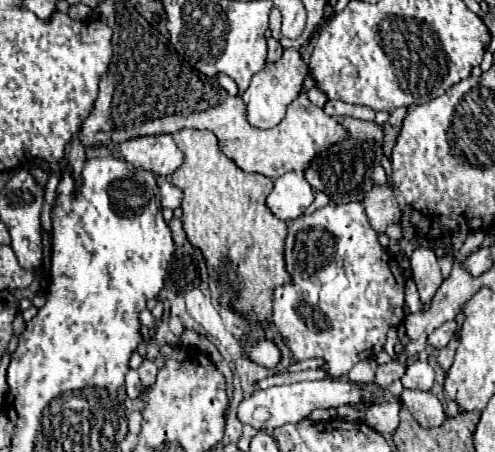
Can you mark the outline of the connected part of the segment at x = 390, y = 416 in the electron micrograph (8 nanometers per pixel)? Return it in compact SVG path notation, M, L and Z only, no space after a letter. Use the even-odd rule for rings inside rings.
M384 392L384 396L380 398L380 402L372 404L366 414L364 414L364 422L378 430L380 434L388 436L398 428L398 410L400 410L400 402L396 398L392 398L388 392Z

